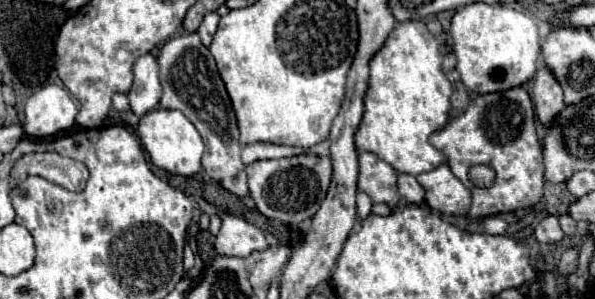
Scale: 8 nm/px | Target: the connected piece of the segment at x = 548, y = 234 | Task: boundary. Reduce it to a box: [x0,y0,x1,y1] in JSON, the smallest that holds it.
[534,216,564,244]

